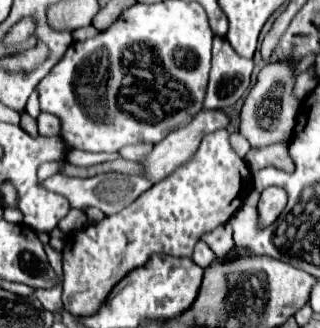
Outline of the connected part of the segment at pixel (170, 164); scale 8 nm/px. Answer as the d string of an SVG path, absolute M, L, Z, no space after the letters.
M201 110L187 126L183 126L179 130L173 130L169 136L165 136L161 142L157 142L153 146L153 150L139 162L141 168L143 168L143 178L149 180L151 184L157 184L165 176L169 176L175 168L179 168L179 164L191 160L191 156L197 152L197 148L201 144L201 138L207 132L215 132L219 128L225 128L227 124L229 124L229 118L221 110Z

